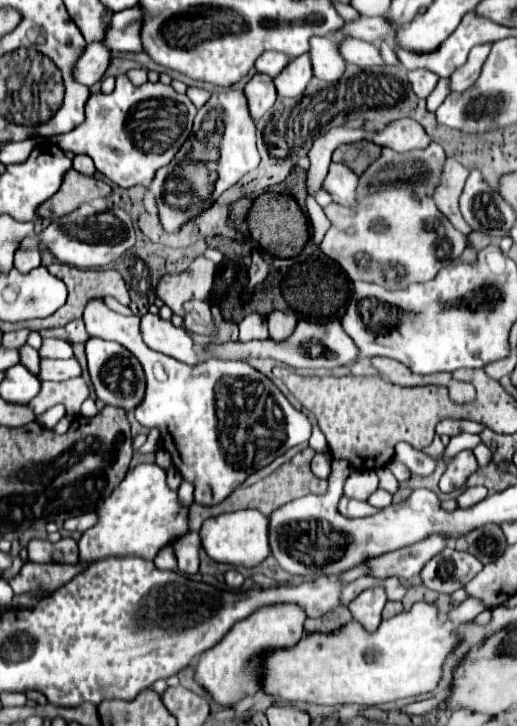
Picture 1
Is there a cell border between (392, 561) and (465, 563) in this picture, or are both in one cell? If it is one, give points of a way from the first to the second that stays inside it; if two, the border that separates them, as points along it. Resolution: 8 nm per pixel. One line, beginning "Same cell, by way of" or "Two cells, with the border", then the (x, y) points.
Two cells, with the border (419, 578), (425, 564), (451, 543)

